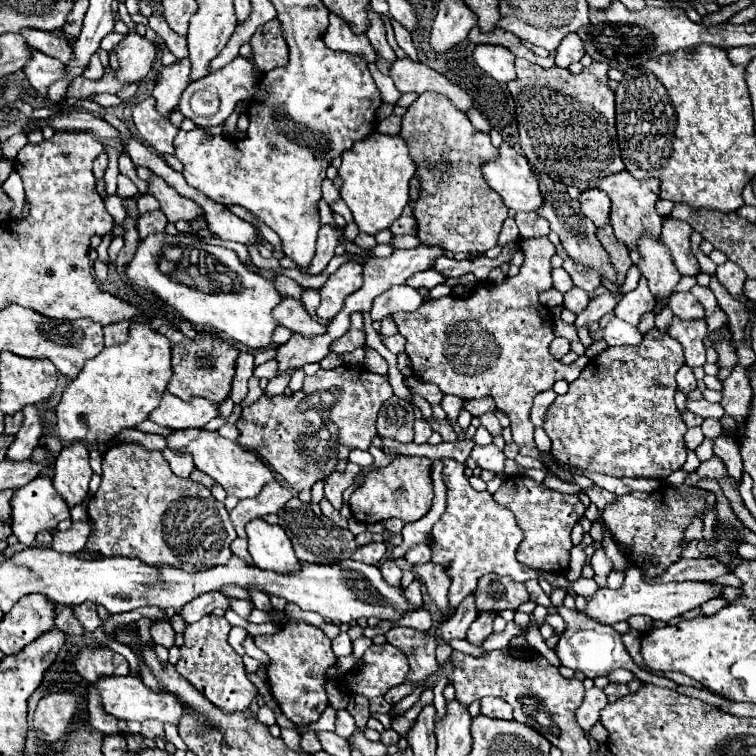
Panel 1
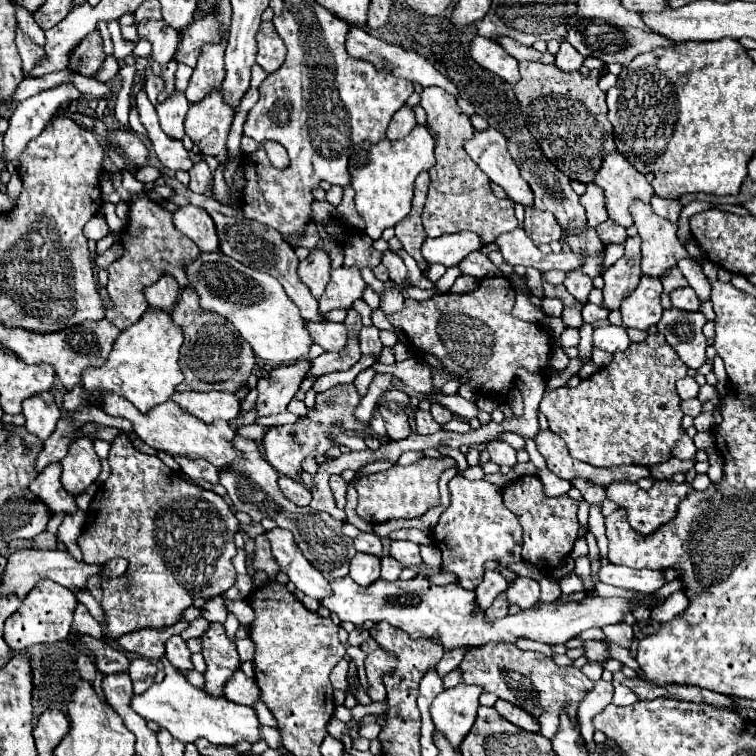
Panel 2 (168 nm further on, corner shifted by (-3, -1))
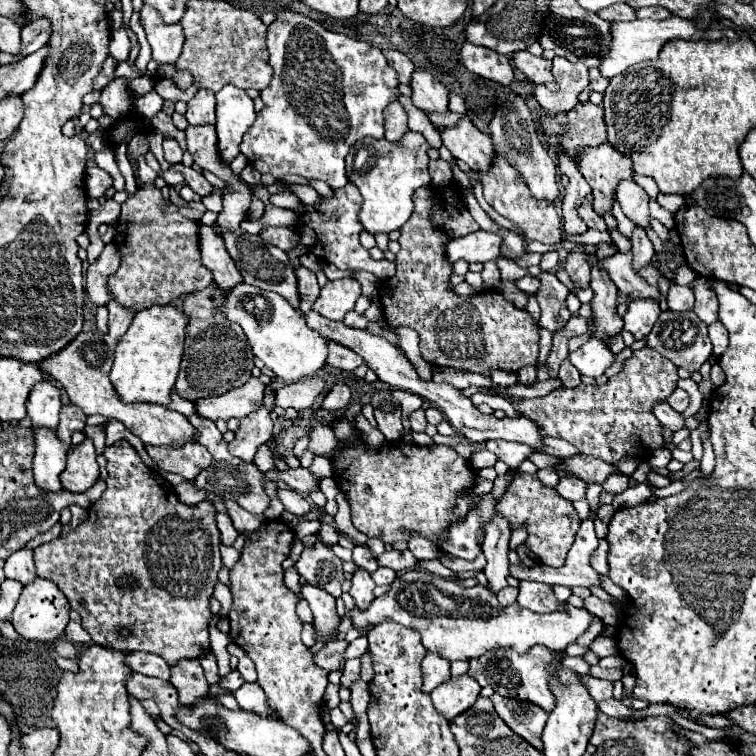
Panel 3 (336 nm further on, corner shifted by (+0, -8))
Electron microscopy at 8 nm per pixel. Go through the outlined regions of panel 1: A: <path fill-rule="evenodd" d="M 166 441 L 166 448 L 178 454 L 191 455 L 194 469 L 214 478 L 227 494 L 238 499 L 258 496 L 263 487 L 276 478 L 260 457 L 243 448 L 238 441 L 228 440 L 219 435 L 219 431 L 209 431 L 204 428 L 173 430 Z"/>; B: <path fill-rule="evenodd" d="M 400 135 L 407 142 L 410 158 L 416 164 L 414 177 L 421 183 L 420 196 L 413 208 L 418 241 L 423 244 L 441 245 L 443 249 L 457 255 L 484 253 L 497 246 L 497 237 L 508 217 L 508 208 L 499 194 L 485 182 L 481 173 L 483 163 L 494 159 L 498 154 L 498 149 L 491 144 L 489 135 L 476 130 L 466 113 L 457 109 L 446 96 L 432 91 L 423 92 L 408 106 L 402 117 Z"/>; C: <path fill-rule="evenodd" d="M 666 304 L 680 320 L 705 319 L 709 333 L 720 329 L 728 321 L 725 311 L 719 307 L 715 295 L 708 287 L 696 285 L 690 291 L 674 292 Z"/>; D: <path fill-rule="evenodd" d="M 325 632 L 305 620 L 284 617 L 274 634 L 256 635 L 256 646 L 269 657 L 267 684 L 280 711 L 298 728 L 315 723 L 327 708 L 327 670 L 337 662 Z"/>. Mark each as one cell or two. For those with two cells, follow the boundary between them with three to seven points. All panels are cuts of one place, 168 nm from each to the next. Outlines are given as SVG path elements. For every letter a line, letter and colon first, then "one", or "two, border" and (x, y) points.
A: one
B: one
C: two, border (690, 290), (702, 306), (704, 318)
D: one

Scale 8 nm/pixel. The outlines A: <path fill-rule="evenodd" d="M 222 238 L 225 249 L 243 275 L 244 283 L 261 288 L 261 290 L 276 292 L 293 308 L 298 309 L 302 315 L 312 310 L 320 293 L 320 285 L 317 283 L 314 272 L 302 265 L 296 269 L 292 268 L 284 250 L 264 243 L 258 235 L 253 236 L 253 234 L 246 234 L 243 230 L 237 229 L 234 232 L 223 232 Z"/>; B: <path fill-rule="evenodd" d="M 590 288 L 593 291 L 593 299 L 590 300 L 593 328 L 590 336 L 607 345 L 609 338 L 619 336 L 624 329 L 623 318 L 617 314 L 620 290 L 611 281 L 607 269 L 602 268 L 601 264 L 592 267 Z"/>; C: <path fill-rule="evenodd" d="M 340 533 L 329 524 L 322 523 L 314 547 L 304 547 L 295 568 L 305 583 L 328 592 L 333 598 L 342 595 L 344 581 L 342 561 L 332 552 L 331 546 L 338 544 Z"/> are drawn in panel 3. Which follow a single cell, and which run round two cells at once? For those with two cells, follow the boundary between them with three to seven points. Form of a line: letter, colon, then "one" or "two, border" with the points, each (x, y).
A: two, border (295, 269), (294, 276), (298, 294), (298, 309)
B: one
C: one

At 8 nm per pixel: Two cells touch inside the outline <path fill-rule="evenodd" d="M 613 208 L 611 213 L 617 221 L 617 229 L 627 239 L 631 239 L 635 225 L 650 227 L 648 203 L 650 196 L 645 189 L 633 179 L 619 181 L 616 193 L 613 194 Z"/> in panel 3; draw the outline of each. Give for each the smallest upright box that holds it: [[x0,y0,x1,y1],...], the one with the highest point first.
[[616,179,650,229],[611,193,635,239]]

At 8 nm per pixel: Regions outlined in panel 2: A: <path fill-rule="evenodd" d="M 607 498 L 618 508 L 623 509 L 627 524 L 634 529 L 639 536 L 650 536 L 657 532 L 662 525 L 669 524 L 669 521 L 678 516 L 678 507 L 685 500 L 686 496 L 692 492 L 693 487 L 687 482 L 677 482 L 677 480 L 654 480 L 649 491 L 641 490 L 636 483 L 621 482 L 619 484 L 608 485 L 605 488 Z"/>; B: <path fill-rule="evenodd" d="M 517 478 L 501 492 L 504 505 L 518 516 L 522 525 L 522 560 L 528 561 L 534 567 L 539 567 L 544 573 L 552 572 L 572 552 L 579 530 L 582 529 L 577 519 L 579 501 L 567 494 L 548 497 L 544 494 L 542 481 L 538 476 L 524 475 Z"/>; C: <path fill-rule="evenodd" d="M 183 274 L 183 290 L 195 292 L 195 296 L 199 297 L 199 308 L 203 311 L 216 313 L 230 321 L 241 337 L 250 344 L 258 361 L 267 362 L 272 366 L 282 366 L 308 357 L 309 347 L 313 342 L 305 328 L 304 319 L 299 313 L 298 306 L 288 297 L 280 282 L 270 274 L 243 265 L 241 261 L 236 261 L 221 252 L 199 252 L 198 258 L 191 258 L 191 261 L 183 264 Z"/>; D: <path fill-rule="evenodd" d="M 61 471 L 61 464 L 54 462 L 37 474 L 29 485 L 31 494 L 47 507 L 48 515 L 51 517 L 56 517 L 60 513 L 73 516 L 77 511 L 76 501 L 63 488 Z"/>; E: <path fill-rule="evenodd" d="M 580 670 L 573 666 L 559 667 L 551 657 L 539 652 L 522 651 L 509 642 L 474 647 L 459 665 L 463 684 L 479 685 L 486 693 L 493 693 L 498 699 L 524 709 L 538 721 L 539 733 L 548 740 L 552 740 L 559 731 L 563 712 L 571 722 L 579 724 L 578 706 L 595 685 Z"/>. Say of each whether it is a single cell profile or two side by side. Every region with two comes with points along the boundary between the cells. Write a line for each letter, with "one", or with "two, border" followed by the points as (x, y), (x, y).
A: one
B: one
C: one
D: one
E: one

